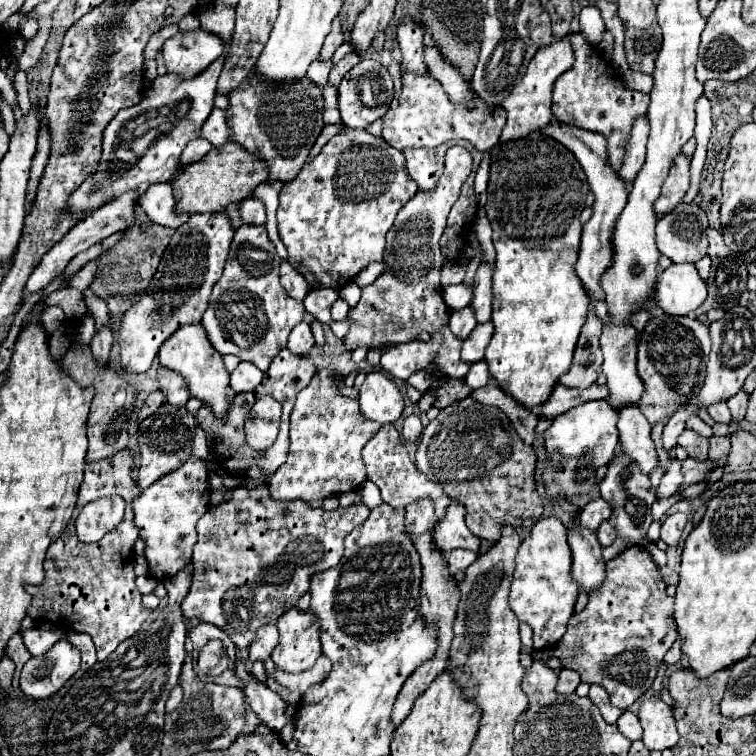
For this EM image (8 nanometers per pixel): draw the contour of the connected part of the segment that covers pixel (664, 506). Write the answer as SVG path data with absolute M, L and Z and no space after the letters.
M679 491L673 495L673 497L669 497L669 499L663 499L663 501L655 501L655 505L653 505L653 509L651 509L651 515L653 515L653 519L655 521L659 521L675 503L679 501Z

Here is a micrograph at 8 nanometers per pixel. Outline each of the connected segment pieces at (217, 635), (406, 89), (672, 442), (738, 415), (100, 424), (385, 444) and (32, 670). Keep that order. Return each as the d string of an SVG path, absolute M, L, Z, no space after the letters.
M201 623L201 625L193 627L193 631L189 633L189 637L191 637L191 641L193 641L194 649L192 655L194 667L197 667L197 659L199 657L199 651L201 651L201 647L203 647L207 641L211 641L211 639L221 639L221 641L225 643L225 647L227 647L227 653L229 653L229 657L231 657L231 659L235 659L235 645L231 643L229 635L225 635L225 631L217 629L215 625Z
M401 73L401 83L403 89L399 95L399 107L383 115L381 135L391 147L405 151L409 147L437 147L448 140L466 139L479 151L487 151L499 143L499 135L507 119L501 105L485 105L479 97L475 97L475 109L465 111L463 105L449 101L441 83L437 83L431 75Z
M685 407L685 409L677 411L677 413L669 419L669 423L665 425L665 431L663 431L663 445L665 445L665 449L677 447L677 437L679 437L679 435L683 433L683 429L685 429L685 419L687 419L689 415L695 415L695 409L697 409L697 407Z
M739 391L739 393L737 393L737 397L733 397L733 399L729 399L729 401L727 401L733 421L743 421L745 411L747 411L747 401L749 401L749 395L747 395L745 391Z
M89 345L83 351L69 349L63 357L63 371L69 373L73 379L77 379L79 385L95 385L95 397L91 405L91 415L87 421L87 437L89 437L89 451L87 451L87 463L101 461L115 451L121 451L127 447L127 437L129 437L129 419L135 413L135 399L137 399L137 389L123 381L115 369L109 365L97 363L97 359L91 355Z
M389 425L387 429L381 429L377 435L368 441L362 451L362 459L367 467L367 479L373 481L379 491L381 491L381 499L391 505L391 507L407 507L423 497L431 497L435 503L435 511L437 511L437 519L441 519L441 515L445 515L445 507L449 507L449 497L445 495L445 491L441 491L441 487L437 487L437 483L431 483L409 459L405 445L399 441L399 433L393 425Z
M61 639L49 649L49 653L31 657L25 663L19 685L27 697L33 693L33 699L47 699L75 675L79 661L79 649L73 647L67 639Z

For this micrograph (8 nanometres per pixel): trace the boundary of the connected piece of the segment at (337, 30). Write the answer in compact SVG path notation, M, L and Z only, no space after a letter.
M333 21L331 31L325 37L325 43L323 43L323 49L321 49L321 59L331 59L335 49L345 41L349 41L349 31L341 31L341 23Z

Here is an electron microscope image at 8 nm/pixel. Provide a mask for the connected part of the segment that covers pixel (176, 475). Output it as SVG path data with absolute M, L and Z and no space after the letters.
M191 457L183 467L177 471L157 479L153 487L147 487L133 499L133 511L135 511L135 527L139 529L139 535L145 539L145 557L149 561L149 573L165 581L173 577L179 569L183 569L187 563L191 563L193 547L197 543L197 521L207 513L209 509L209 475L207 465Z

